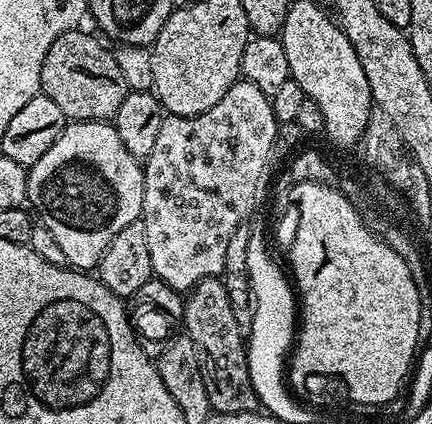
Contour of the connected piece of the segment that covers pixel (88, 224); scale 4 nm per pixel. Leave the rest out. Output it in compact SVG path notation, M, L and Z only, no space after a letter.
M103 120L66 123L59 138L55 138L51 150L47 150L47 154L43 154L39 162L31 165L28 173L28 203L33 204L32 211L39 223L51 230L55 242L59 242L59 250L63 250L65 255L65 264L74 269L96 269L107 246L111 246L111 238L115 238L115 234L119 234L123 226L131 226L131 222L141 218L145 169L142 161L127 152L127 146L123 146L123 141L112 123Z

